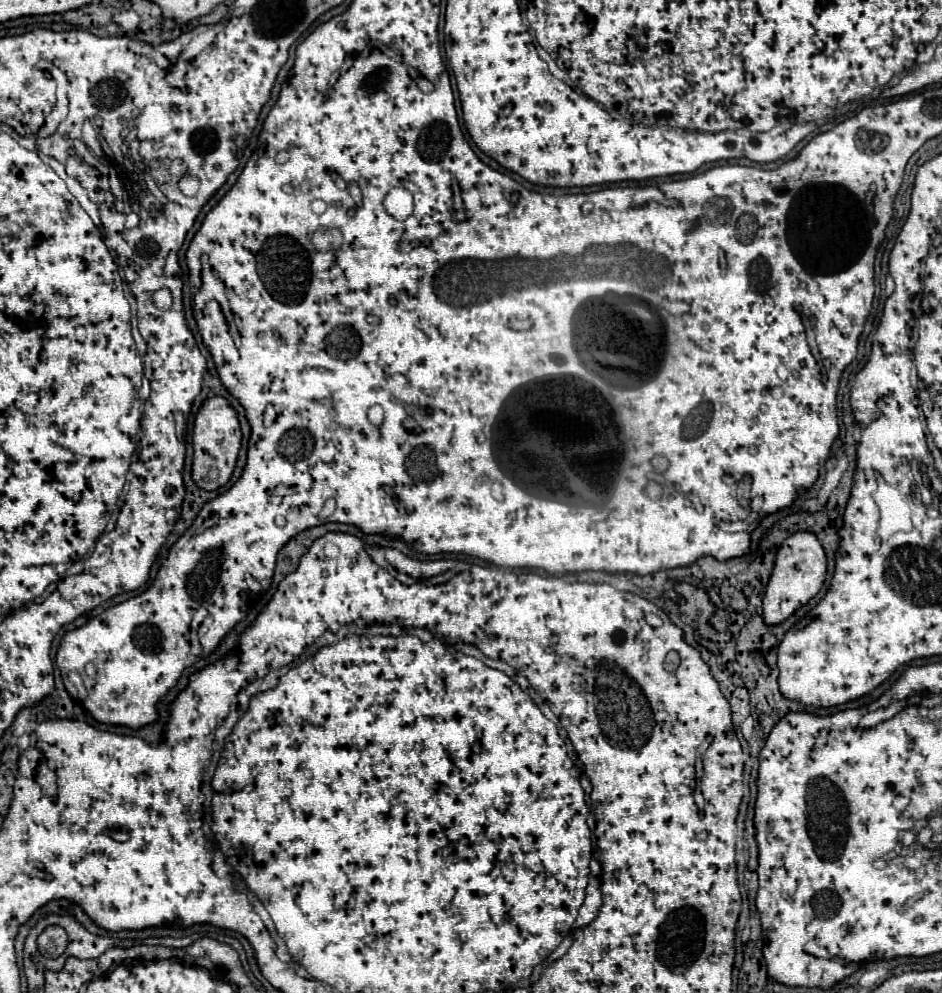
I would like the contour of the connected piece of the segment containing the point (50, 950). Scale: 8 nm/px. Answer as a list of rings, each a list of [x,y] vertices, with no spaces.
[[[50,925],[42,931],[42,935],[38,937],[38,949],[42,955],[46,957],[60,957],[64,953],[68,945],[68,937],[66,931],[58,925]]]

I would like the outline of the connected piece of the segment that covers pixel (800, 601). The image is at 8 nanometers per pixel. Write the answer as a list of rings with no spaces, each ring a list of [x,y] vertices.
[[[800,531],[800,533],[790,535],[782,543],[782,547],[778,549],[774,571],[768,581],[766,595],[762,599],[764,623],[778,625],[778,623],[786,621],[796,609],[806,605],[822,589],[824,579],[826,579],[826,555],[824,555],[822,543],[816,539],[816,535],[808,533],[808,531]]]

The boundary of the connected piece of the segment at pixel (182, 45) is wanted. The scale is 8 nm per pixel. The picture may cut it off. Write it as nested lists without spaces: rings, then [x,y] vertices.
[[[180,35],[176,41],[170,41],[170,43],[164,43],[164,45],[160,45],[160,47],[154,47],[156,51],[160,51],[164,57],[168,57],[170,61],[174,61],[184,49],[186,49],[186,45],[188,45],[188,35]]]

